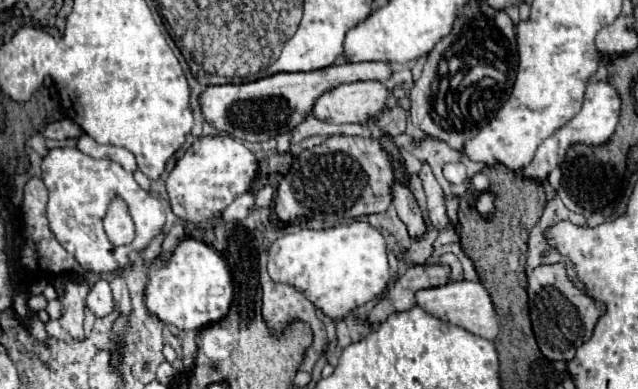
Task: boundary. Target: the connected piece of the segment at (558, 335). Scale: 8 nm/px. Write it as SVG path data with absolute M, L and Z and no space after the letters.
M560 263L540 265L528 275L528 307L538 347L550 361L570 361L574 351L590 339L598 317L606 311L602 303L586 297L572 285Z

